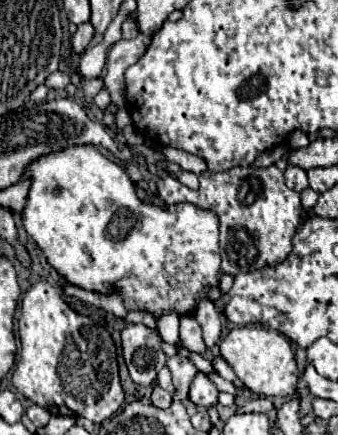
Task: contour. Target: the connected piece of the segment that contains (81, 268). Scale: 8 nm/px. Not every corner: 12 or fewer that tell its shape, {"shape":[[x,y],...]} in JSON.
{"shape":[[92,145],[34,161],[22,223],[68,283],[192,315],[218,215],[152,207]]}

